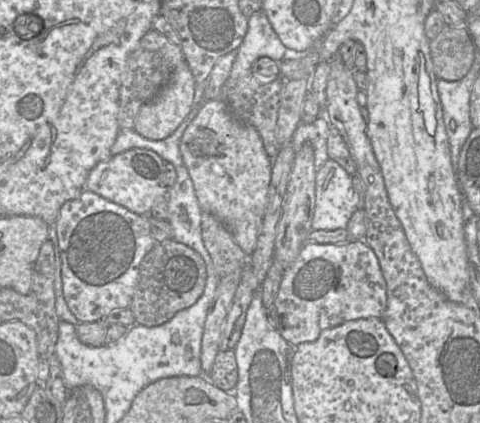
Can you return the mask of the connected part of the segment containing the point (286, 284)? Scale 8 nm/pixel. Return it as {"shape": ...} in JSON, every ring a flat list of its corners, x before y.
{"shape":[[364,240,343,244,307,241,296,260,285,269,273,303,279,317,278,333,292,346,315,341,323,330,344,322,382,318,387,307,386,282,374,251]]}

